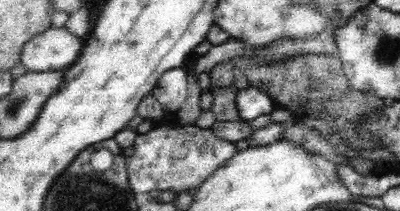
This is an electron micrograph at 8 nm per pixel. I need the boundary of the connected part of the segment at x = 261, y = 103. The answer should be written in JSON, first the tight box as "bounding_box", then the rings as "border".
{"bounding_box":[235,86,276,122],"border":[[[252,86],[238,89],[235,99],[238,120],[241,122],[249,122],[261,115],[269,115],[276,108],[267,93]]]}

